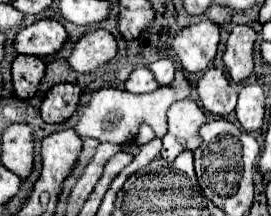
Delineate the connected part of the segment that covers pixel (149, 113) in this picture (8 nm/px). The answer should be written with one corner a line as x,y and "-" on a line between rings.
182,70
176,72
176,78
172,84
168,86
160,86
156,92
152,94
144,94
144,96
134,96
126,90
120,90
120,88
114,88
114,86
106,86
106,88
100,88
98,92
92,94
90,98
90,104
84,108
84,114
76,126
76,132
86,138
96,138
100,142
114,142
114,144
128,144
132,140
136,140
138,136
138,128
142,124
148,124
156,138
162,138
166,132
168,132
168,126
166,126
166,110
182,100
182,98
188,98
190,96
190,82
188,78
184,76

